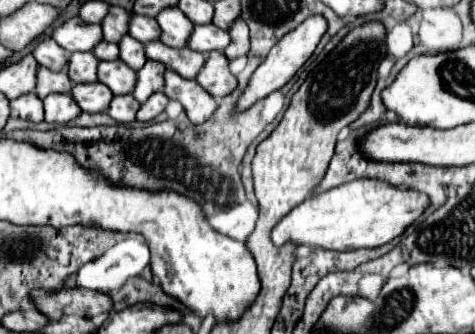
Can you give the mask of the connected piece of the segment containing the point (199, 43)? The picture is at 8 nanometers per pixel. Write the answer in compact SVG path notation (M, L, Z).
M197 25L189 39L189 49L199 53L223 51L229 43L231 43L231 37L227 31L217 29L215 25Z

